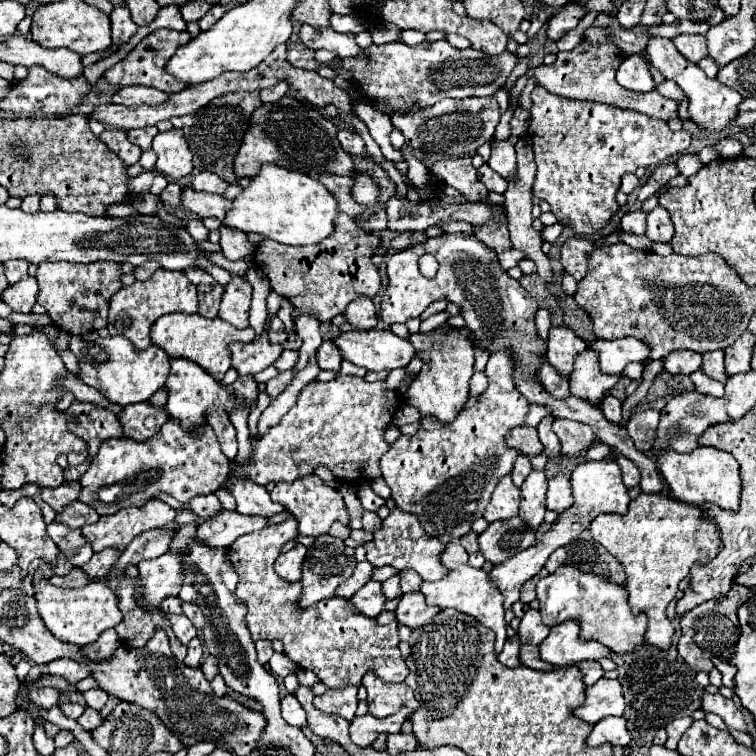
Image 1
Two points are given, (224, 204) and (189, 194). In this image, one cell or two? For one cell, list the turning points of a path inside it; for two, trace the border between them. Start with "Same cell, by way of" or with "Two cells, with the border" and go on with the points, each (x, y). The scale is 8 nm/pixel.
Same cell, by way of (206, 200)

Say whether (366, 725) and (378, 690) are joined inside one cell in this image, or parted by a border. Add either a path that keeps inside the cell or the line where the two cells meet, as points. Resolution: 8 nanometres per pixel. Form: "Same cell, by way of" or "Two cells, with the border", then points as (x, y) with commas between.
Two cells, with the border (368, 712), (370, 713), (370, 715), (373, 715), (374, 717), (384, 718), (393, 715), (394, 713), (397, 713), (401, 708), (410, 708), (413, 710)

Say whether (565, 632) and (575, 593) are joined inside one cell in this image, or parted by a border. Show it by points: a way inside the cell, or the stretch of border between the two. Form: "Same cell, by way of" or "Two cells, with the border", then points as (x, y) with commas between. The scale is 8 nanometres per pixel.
Two cells, with the border (550, 628), (560, 623), (574, 620), (580, 626), (579, 636), (581, 640), (598, 641), (603, 646), (610, 648), (613, 654)

